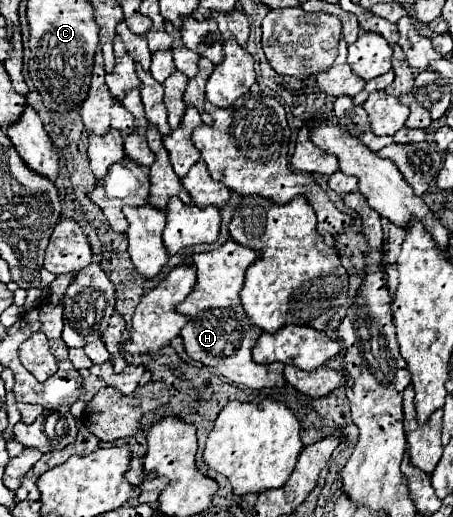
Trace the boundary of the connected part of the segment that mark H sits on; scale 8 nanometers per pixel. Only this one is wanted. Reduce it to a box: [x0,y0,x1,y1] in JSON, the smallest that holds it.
[176,239,286,389]

